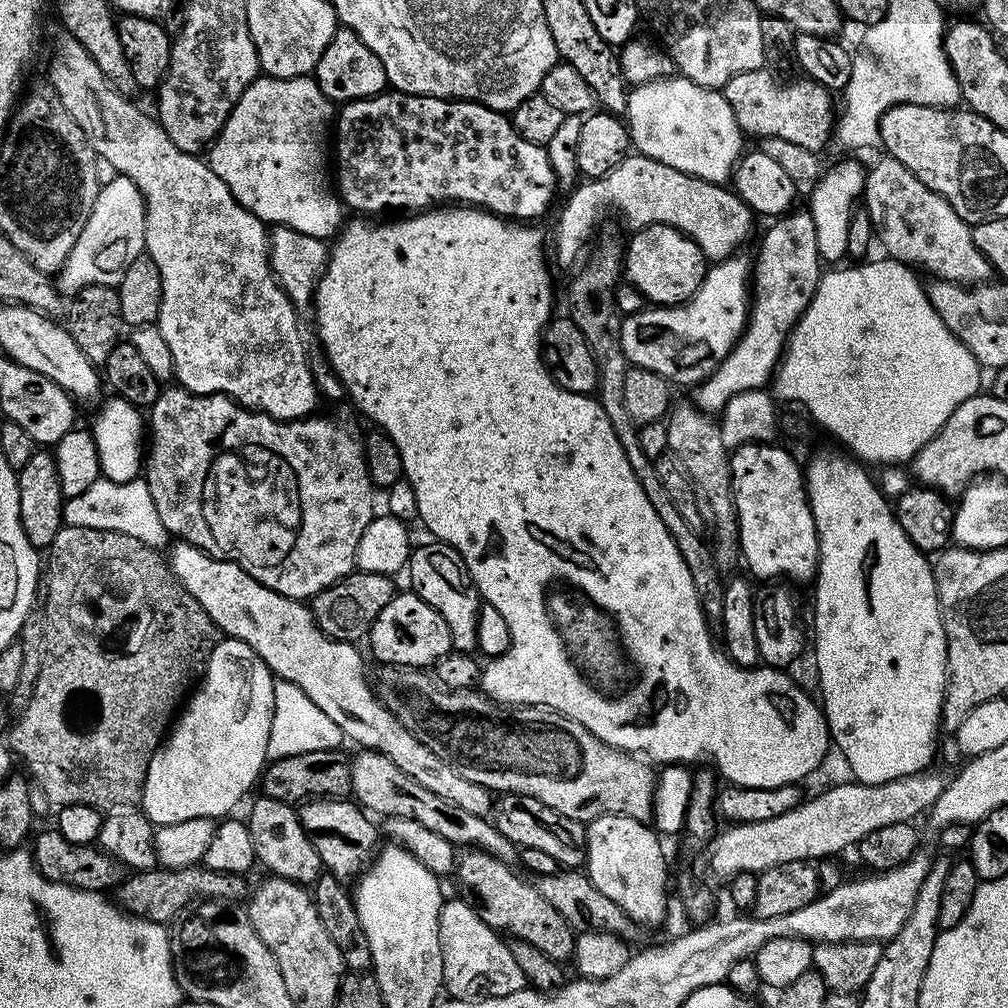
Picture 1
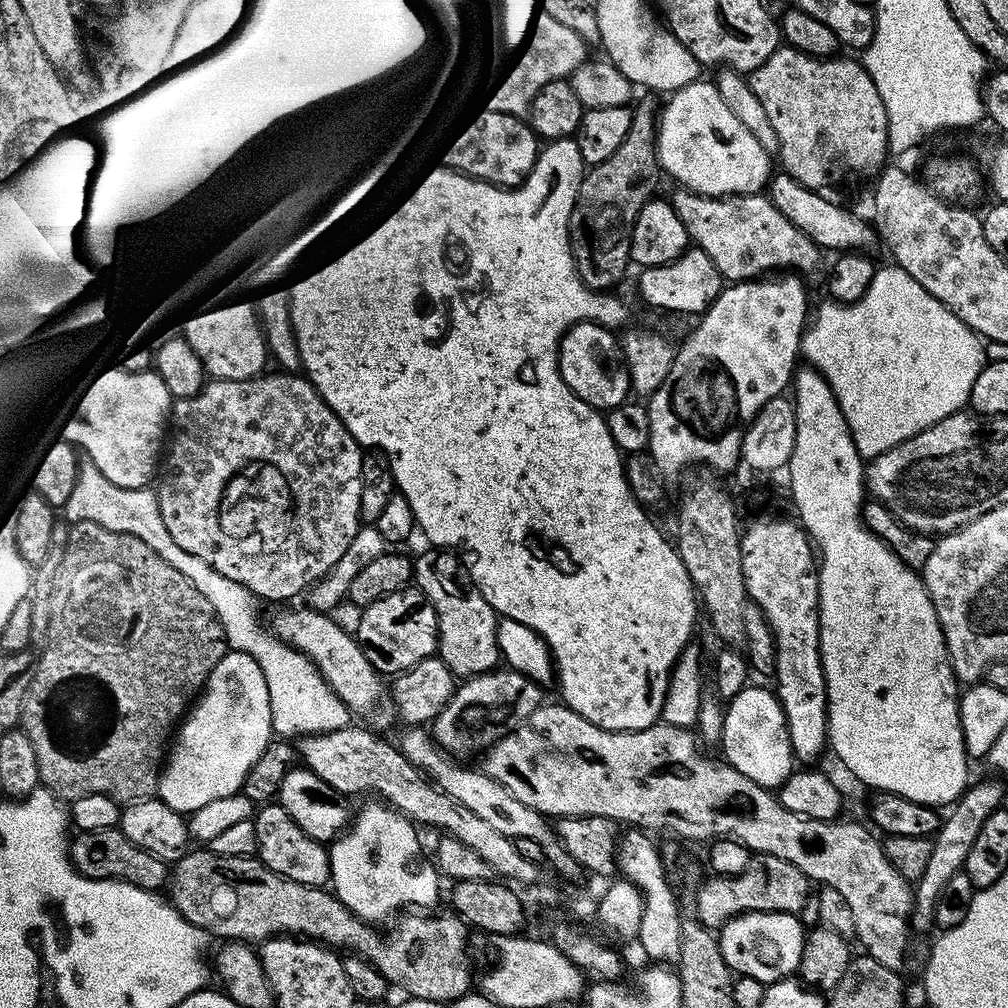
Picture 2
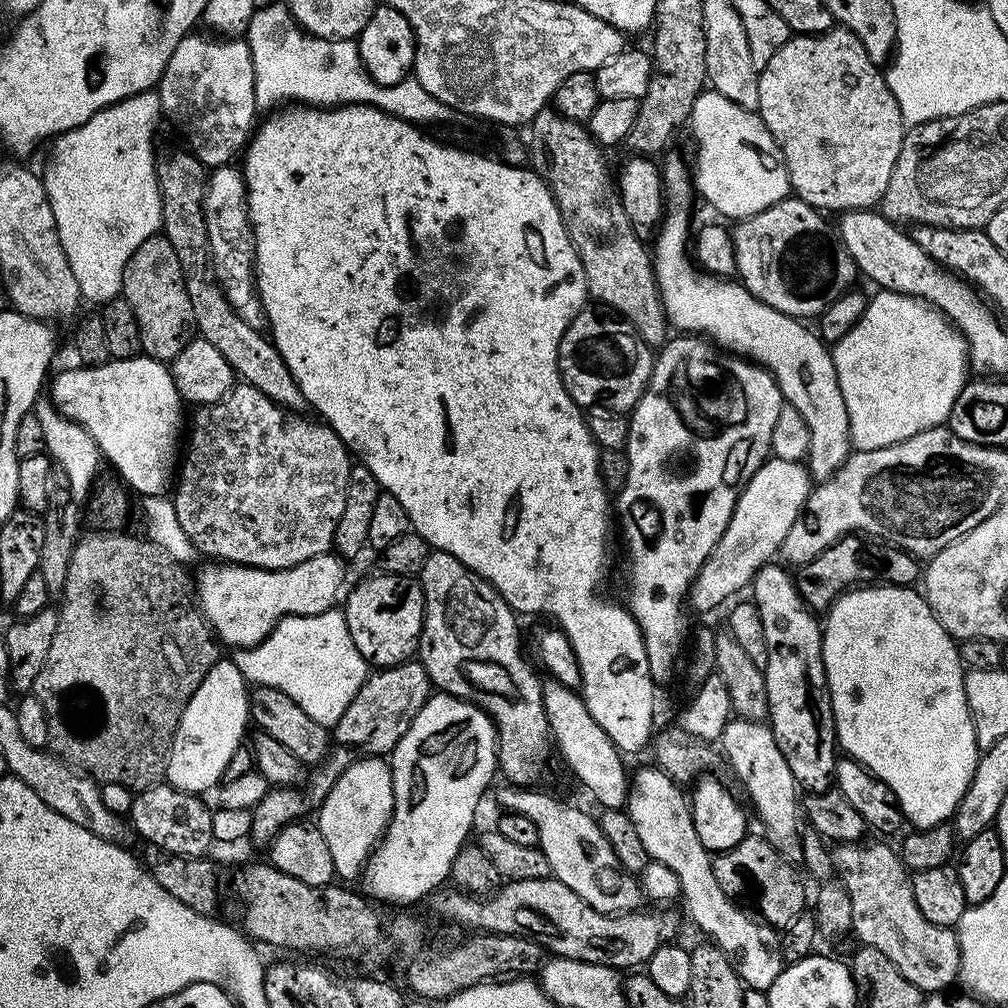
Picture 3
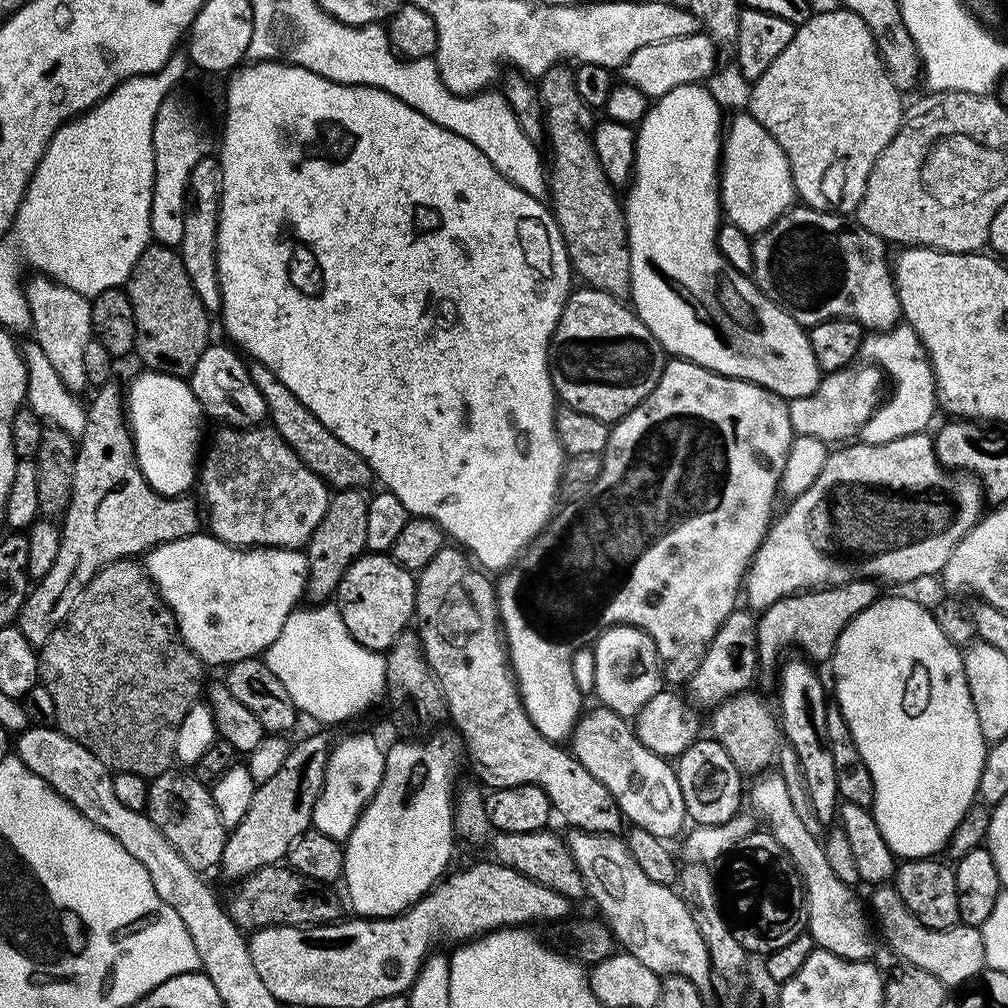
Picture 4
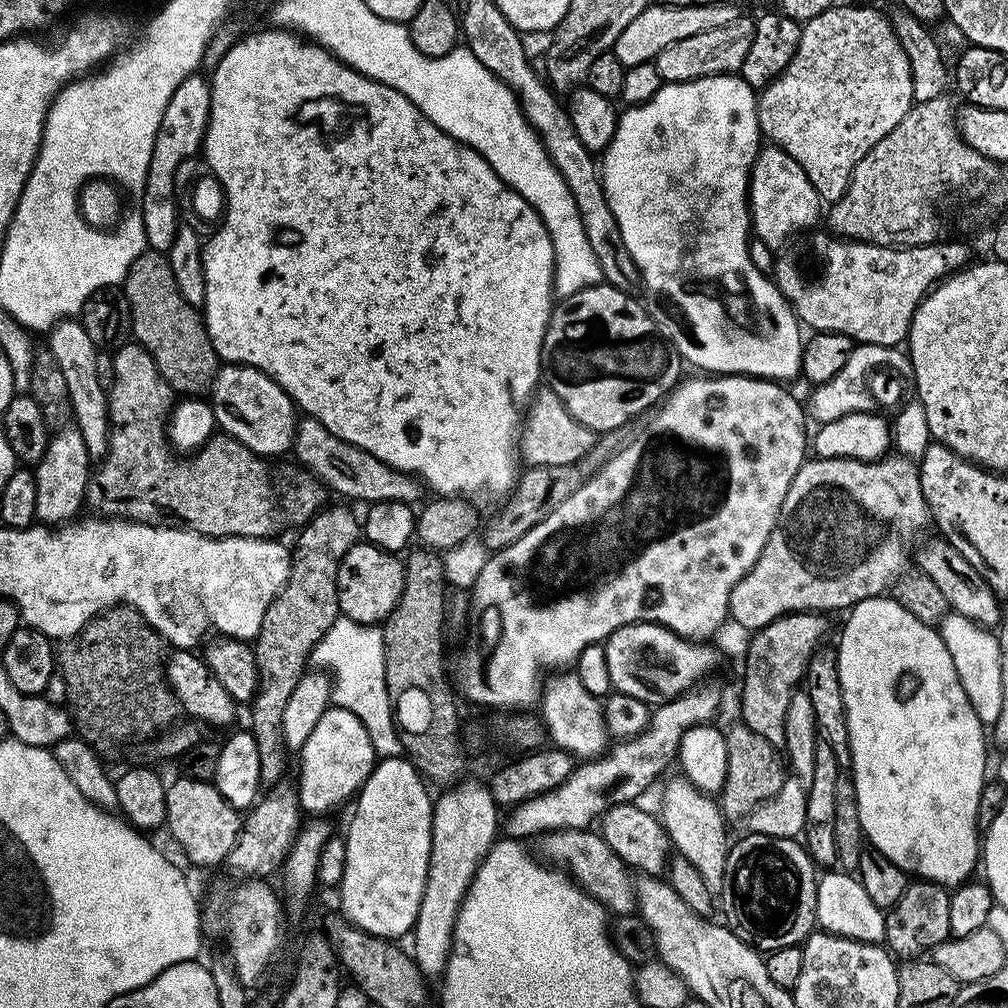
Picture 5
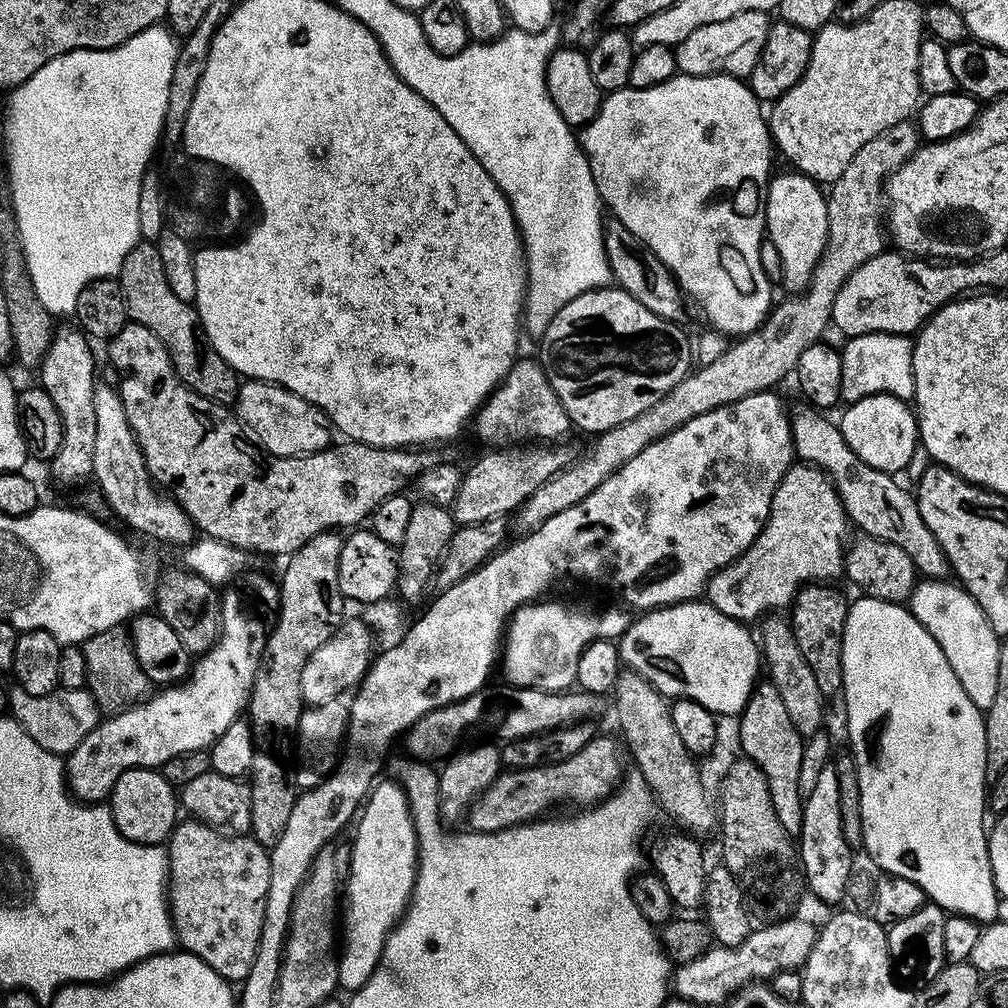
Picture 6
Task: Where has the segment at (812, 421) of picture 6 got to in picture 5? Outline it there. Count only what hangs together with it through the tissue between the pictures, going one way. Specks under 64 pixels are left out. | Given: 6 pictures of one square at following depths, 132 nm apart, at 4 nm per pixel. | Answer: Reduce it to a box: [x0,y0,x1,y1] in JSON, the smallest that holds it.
[915,538,1002,630]

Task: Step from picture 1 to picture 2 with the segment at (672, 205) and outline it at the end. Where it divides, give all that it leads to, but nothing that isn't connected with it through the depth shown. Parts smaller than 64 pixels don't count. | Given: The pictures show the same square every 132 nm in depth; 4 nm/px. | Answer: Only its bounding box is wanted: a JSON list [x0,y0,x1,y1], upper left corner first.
[670,190,822,281]

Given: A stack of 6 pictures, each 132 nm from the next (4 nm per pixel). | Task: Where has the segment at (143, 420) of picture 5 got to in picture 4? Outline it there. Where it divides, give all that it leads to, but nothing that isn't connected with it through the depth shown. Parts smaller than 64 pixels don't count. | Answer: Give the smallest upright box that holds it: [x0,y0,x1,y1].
[15,382,202,649]

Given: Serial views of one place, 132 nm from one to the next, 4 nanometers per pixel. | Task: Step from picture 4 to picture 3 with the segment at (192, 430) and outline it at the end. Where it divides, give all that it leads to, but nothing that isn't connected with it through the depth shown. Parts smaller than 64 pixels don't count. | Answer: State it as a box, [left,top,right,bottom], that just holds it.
[50,354,182,498]

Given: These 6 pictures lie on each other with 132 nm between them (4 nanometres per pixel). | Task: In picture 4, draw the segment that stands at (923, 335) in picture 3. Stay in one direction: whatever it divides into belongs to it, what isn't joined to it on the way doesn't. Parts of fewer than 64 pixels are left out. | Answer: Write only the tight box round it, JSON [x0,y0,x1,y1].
[858,322,938,444]

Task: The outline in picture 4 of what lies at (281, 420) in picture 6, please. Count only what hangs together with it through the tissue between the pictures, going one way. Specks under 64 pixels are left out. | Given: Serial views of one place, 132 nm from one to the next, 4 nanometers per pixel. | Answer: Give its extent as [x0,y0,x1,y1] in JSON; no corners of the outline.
[190,343,268,428]

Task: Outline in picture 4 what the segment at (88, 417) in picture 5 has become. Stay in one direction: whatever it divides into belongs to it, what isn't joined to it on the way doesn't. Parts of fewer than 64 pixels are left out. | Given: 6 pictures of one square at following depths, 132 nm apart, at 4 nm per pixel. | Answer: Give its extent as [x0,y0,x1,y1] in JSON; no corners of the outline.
[24,274,94,394]

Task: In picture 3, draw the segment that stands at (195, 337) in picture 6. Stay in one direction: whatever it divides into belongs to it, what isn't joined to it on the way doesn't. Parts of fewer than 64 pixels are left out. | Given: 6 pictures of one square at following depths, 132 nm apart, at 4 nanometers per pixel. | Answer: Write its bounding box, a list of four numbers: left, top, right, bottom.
[122,234,194,362]

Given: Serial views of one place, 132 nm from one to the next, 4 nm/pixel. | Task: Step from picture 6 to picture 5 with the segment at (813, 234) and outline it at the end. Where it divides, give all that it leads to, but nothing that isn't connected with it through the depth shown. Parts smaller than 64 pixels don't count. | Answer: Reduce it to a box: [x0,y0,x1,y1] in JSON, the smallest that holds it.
[750,146,822,250]

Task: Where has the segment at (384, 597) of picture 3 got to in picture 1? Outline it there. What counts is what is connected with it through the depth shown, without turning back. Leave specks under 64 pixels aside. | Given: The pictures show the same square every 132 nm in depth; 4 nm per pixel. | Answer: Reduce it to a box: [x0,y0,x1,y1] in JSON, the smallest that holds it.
[366,590,453,669]

